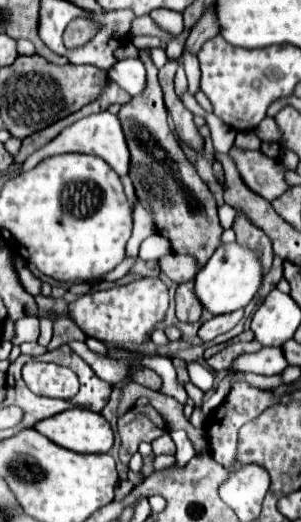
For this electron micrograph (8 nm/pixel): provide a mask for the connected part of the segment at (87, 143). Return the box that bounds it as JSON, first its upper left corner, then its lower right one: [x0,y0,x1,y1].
[21,111,131,175]

